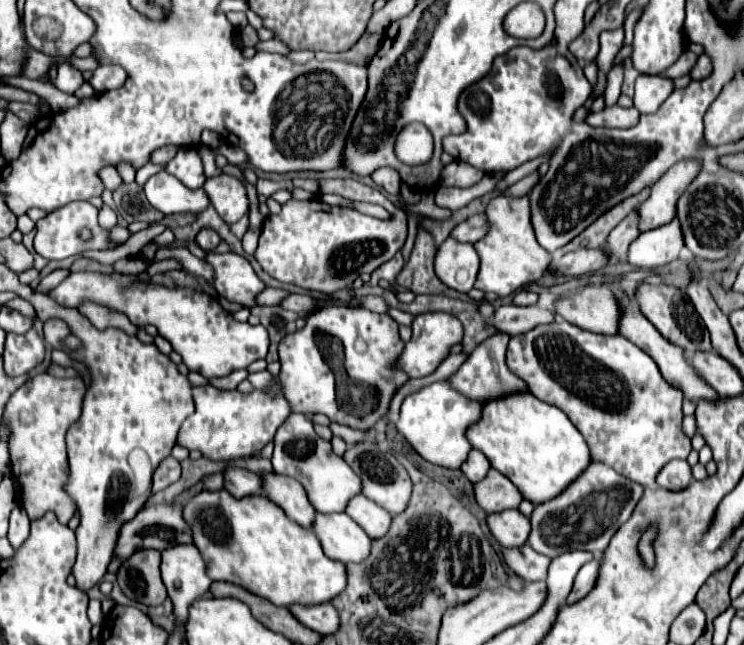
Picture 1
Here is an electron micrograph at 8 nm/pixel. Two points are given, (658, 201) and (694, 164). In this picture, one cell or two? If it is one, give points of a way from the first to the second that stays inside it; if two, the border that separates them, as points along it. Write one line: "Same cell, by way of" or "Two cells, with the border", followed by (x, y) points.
Same cell, by way of (675, 181)

